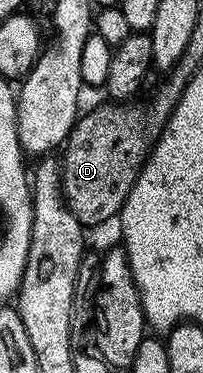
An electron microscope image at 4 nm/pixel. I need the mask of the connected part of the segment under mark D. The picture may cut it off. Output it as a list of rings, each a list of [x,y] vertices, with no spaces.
[[[108,103],[93,109],[90,113],[82,112],[73,125],[69,137],[63,142],[63,152],[60,154],[61,195],[65,205],[74,215],[81,218],[82,225],[92,227],[101,225],[118,216],[125,206],[131,187],[141,174],[141,167],[151,152],[151,138],[154,136],[153,125],[149,122],[149,113],[140,109],[137,103]]]

